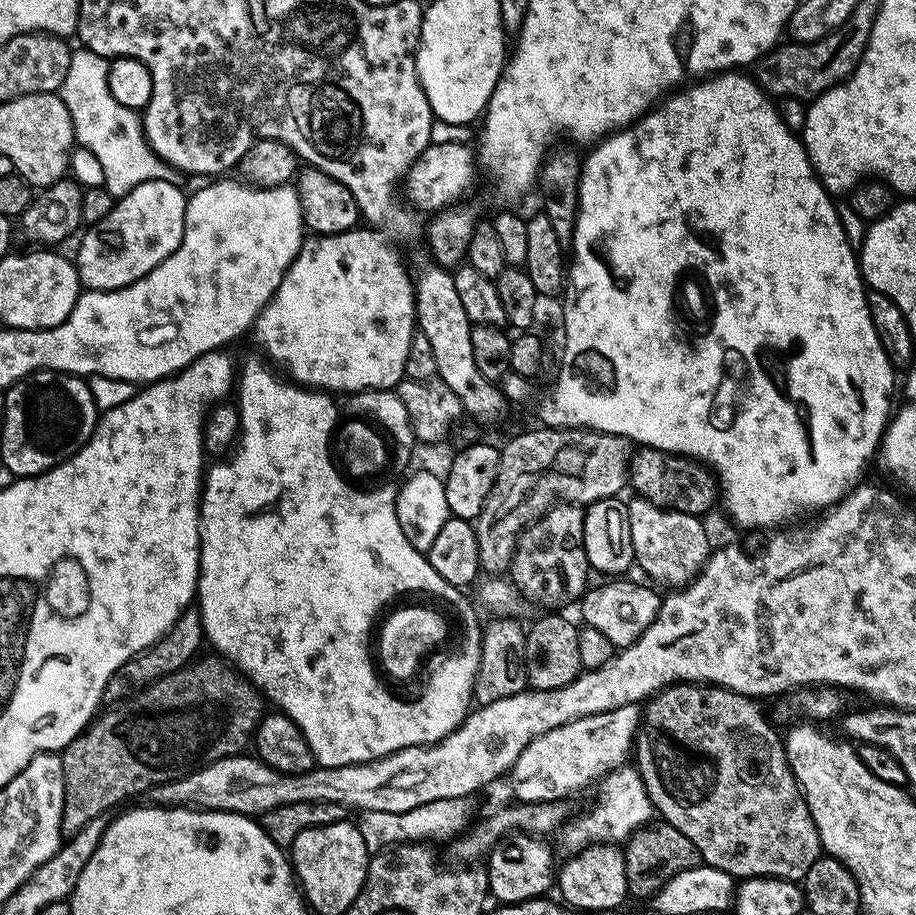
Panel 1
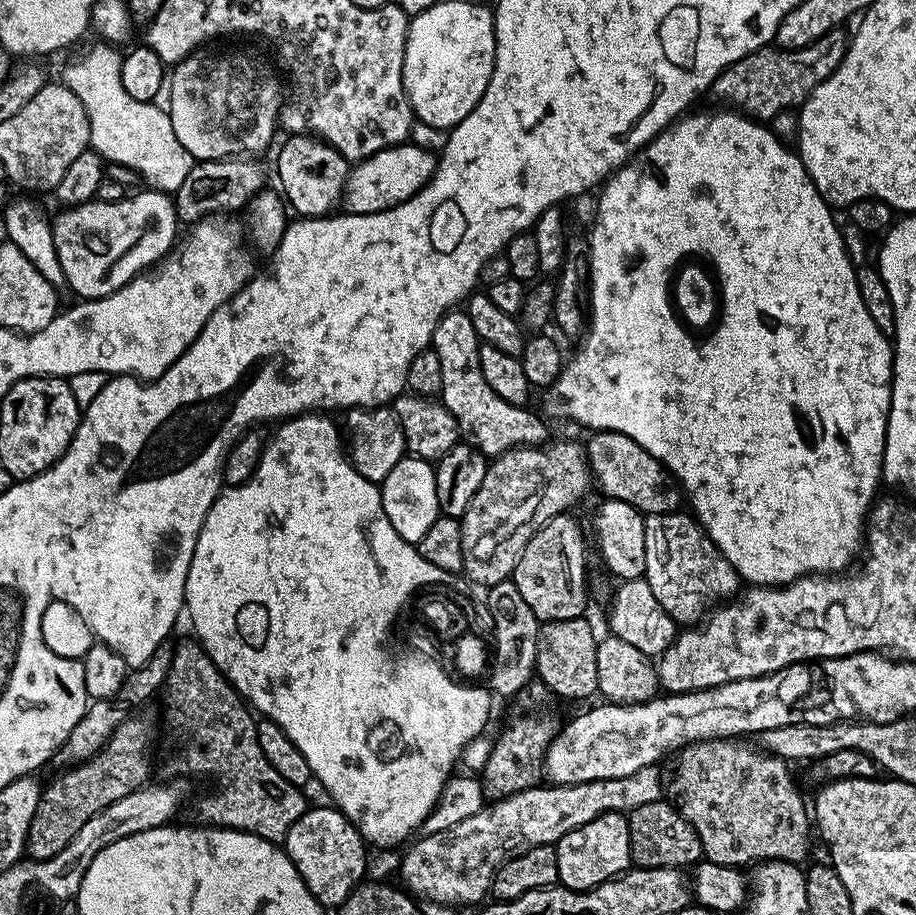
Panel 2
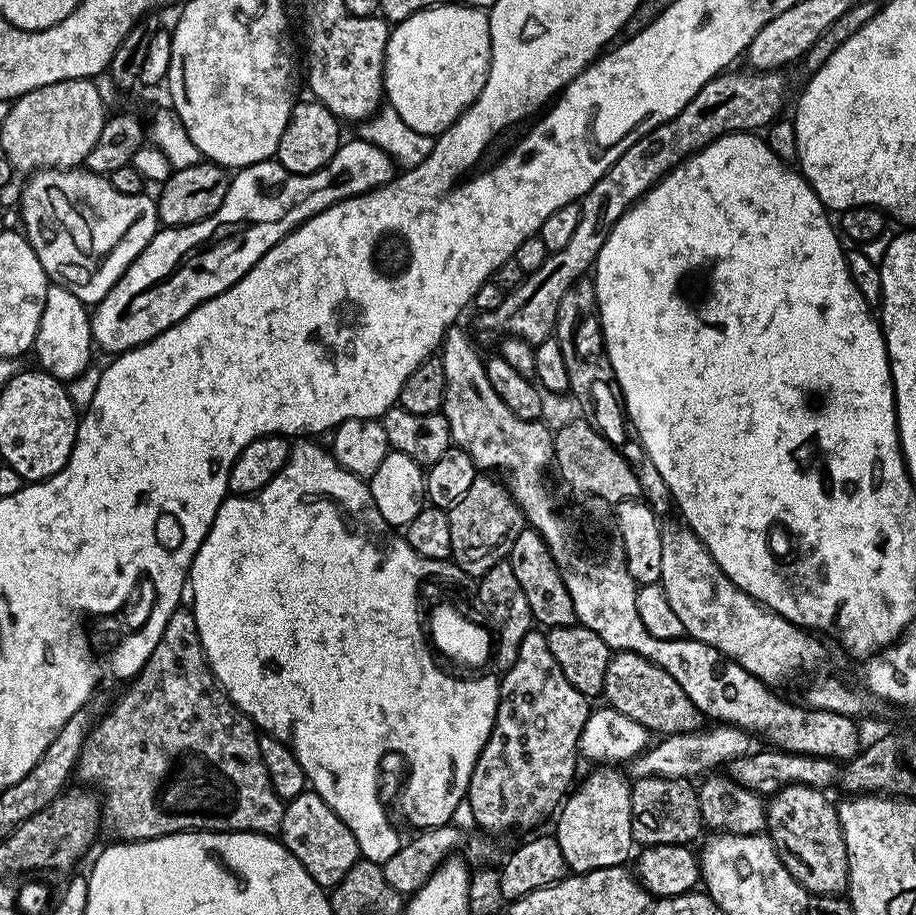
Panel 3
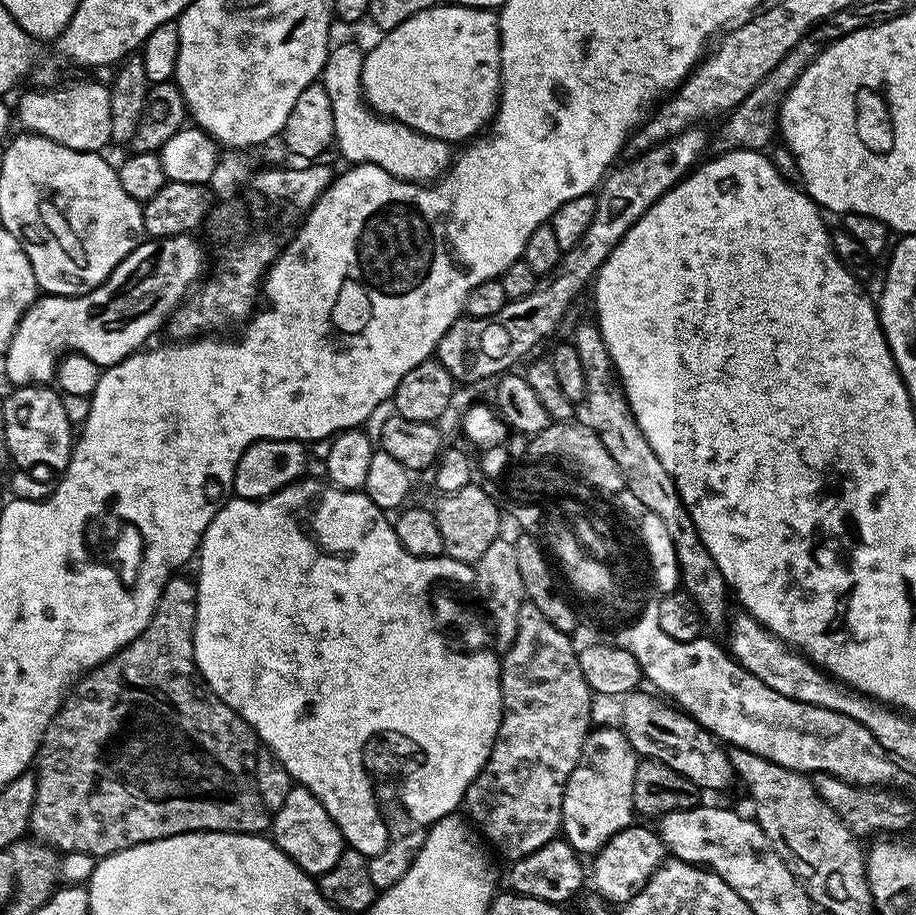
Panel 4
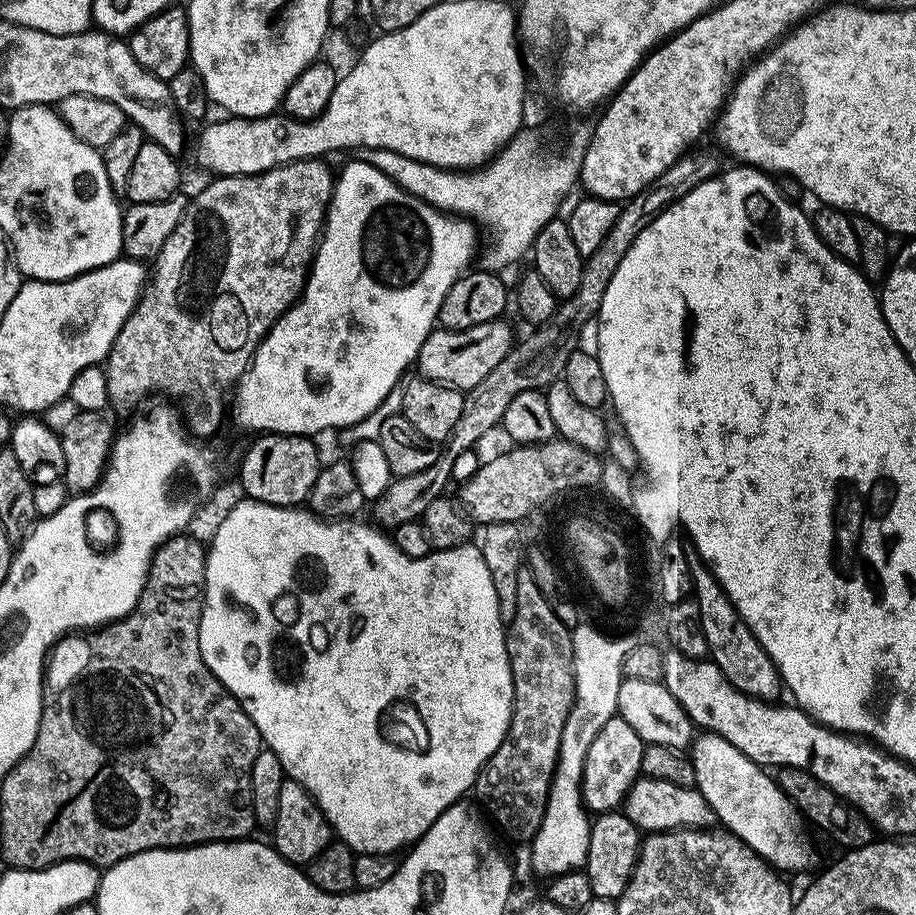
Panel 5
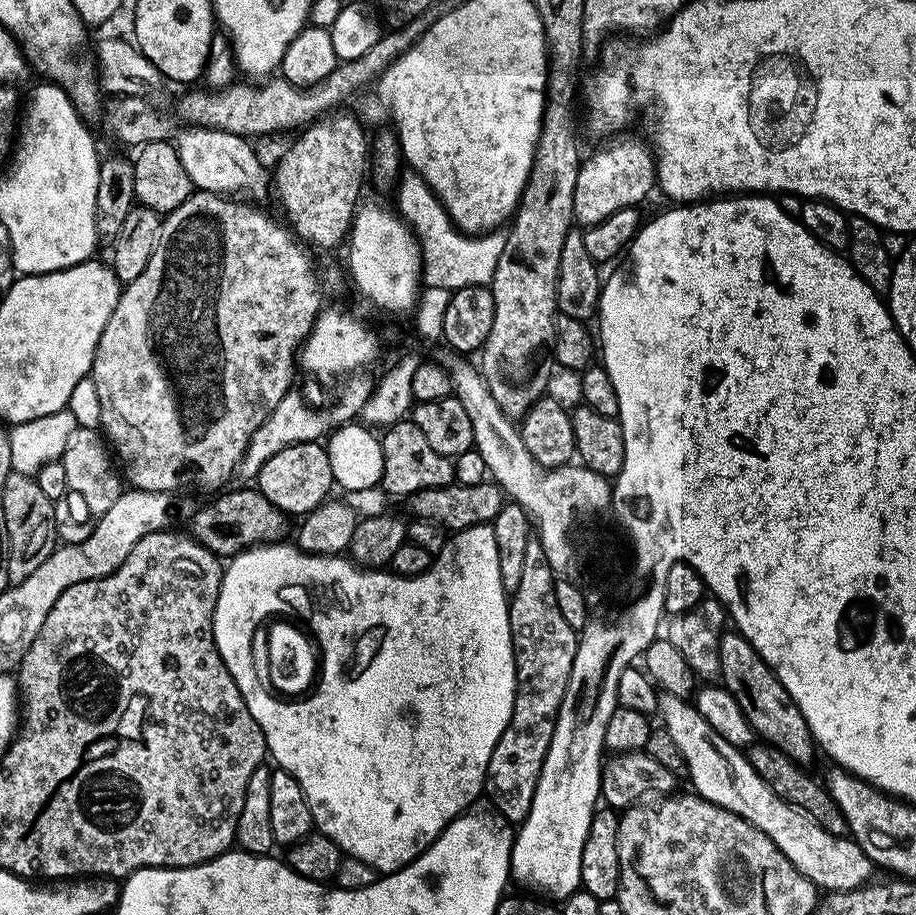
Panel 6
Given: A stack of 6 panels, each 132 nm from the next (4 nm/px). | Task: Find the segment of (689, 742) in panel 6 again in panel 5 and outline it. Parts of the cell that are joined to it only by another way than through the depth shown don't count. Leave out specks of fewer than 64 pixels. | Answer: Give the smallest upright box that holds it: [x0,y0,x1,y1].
[690,732,816,873]

